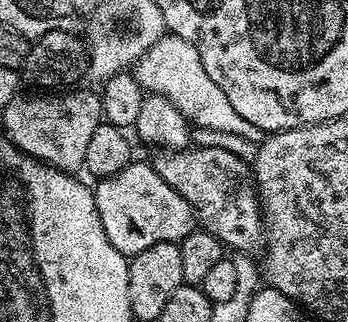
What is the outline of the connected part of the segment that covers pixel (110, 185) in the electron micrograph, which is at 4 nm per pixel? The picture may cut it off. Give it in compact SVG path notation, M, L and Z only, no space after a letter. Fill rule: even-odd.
M140 159L115 175L100 178L93 189L93 198L103 231L107 231L107 239L111 239L119 252L128 258L139 251L147 251L147 247L155 247L155 243L179 243L195 228L193 208L187 199L183 199L175 187L164 181L152 164L145 162L144 165Z

